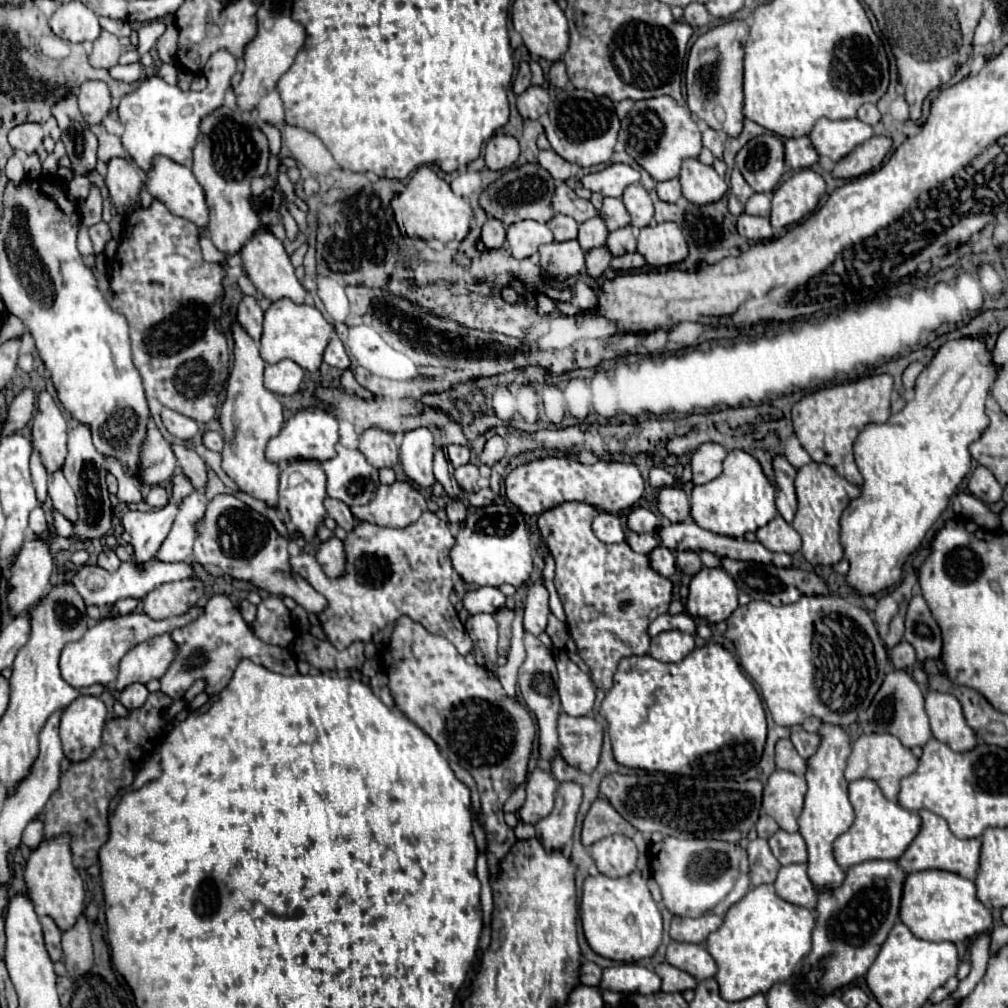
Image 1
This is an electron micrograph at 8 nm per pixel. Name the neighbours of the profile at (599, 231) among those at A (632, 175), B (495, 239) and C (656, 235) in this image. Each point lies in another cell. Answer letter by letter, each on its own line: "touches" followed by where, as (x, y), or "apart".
A: apart
B: apart
C: apart

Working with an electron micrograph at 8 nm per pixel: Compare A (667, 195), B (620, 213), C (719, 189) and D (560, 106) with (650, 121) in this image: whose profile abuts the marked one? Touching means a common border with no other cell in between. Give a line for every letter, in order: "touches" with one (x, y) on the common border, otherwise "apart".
A: touches (667, 179)
B: apart
C: touches (683, 161)
D: touches (618, 132)

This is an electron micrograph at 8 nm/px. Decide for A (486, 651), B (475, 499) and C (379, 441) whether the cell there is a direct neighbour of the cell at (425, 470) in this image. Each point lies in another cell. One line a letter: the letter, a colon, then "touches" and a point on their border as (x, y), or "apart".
A: apart
B: apart
C: touches (398, 452)

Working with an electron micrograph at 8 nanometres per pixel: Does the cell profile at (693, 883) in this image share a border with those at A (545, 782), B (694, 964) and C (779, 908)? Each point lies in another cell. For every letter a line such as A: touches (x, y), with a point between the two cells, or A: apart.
A: apart
B: apart
C: touches (736, 901)

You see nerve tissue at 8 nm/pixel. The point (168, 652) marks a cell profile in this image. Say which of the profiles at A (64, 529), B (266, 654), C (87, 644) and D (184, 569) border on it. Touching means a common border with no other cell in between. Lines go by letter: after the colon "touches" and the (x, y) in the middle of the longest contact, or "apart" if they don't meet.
A: apart
B: touches (175, 654)
C: touches (130, 649)
D: apart

